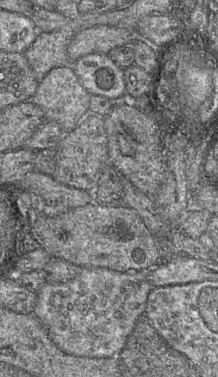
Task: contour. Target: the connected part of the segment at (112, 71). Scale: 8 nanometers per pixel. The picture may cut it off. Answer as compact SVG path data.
M88 54L72 63L72 66L89 94L105 96L113 102L128 99L124 70L108 54Z

